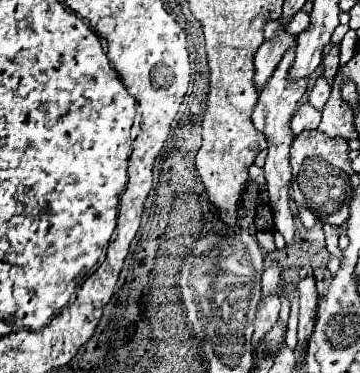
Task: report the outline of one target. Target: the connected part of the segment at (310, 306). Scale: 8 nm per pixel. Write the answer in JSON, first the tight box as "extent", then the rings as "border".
{"extent":[298,277,318,349],"border":[[[306,277],[298,283],[300,291],[300,323],[298,323],[298,349],[304,349],[308,337],[310,337],[310,327],[314,325],[316,319],[316,301],[318,293],[314,277]]]}

